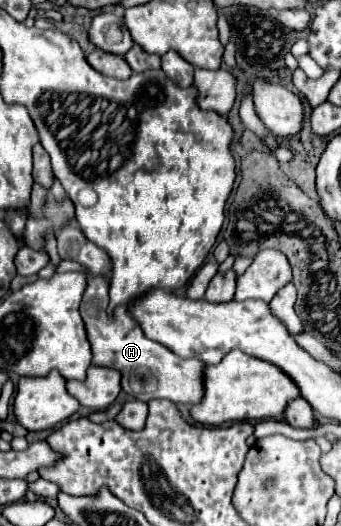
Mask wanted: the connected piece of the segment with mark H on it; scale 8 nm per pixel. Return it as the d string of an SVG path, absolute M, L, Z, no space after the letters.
M89 276L87 290L83 294L83 304L81 304L81 316L93 348L93 364L119 370L123 374L121 378L123 390L133 394L137 400L151 402L155 398L167 398L171 402L187 404L187 406L199 404L205 394L205 386L203 386L205 364L201 360L187 360L175 356L175 352L171 352L167 346L149 340L123 306L117 306L119 310L109 314L107 288L109 286L105 278Z

